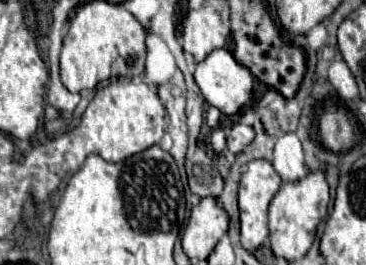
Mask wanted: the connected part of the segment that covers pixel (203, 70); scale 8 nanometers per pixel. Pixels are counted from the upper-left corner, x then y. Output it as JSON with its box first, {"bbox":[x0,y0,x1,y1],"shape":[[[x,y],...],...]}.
{"bbox":[193,47,253,115],"shape":[[[221,47],[219,51],[211,51],[211,55],[207,55],[207,59],[203,59],[203,63],[195,63],[193,77],[195,77],[195,83],[199,85],[203,97],[207,99],[207,103],[217,107],[225,115],[237,113],[251,97],[251,89],[253,89],[251,73],[247,71],[247,67],[239,65],[225,47]]]}

